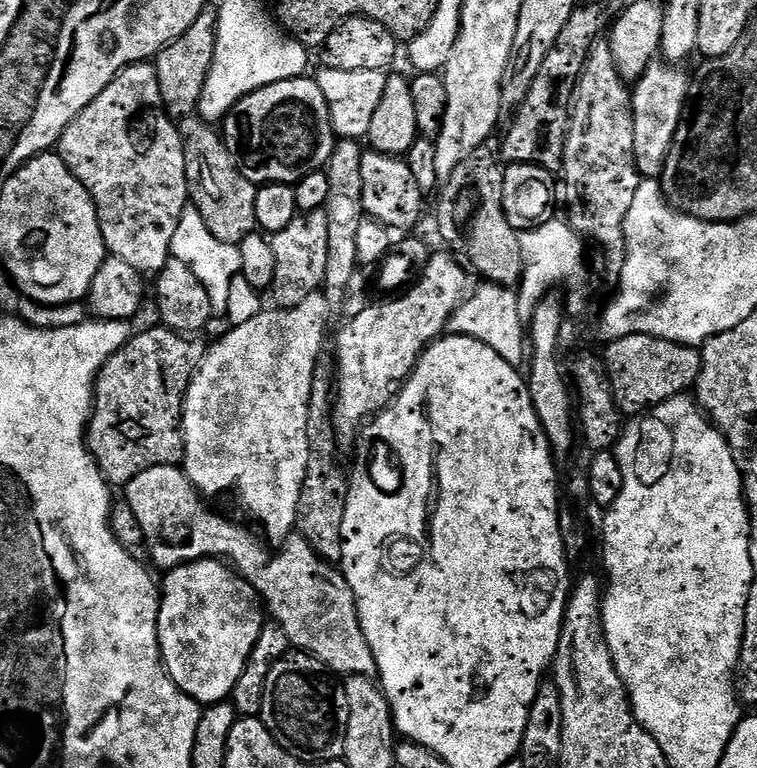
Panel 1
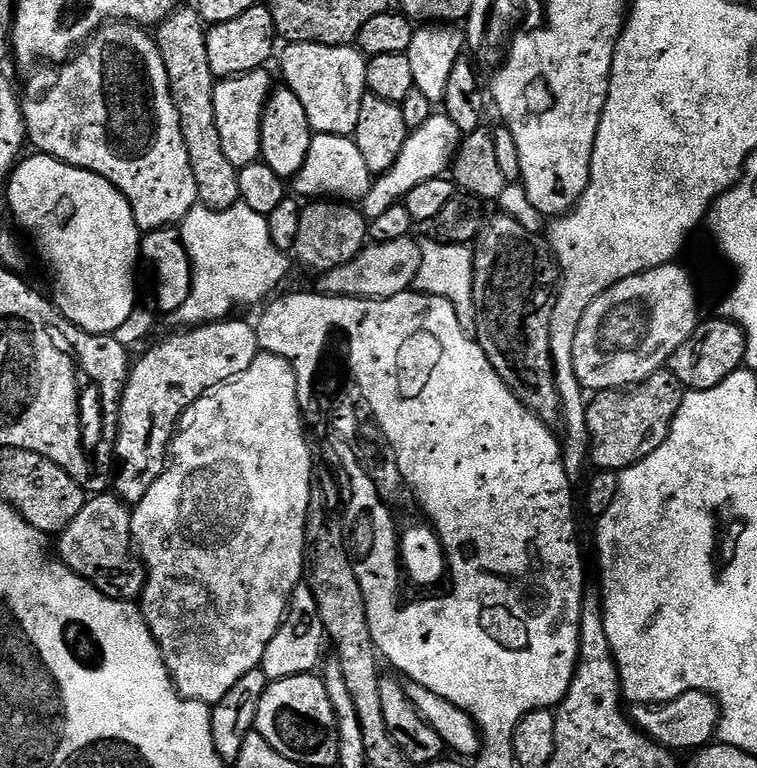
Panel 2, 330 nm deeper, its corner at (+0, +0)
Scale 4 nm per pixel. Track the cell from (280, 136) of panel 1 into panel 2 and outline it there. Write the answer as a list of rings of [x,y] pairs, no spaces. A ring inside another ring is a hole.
[[[264,68],[241,76],[229,76],[217,83],[214,90],[214,122],[218,126],[218,138],[222,138],[222,151],[238,170],[260,160],[260,123],[273,91],[272,76]]]

